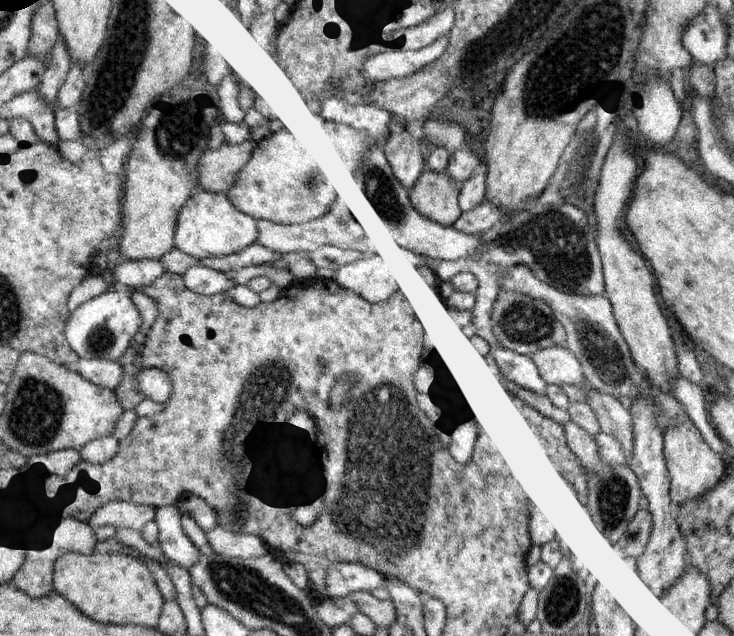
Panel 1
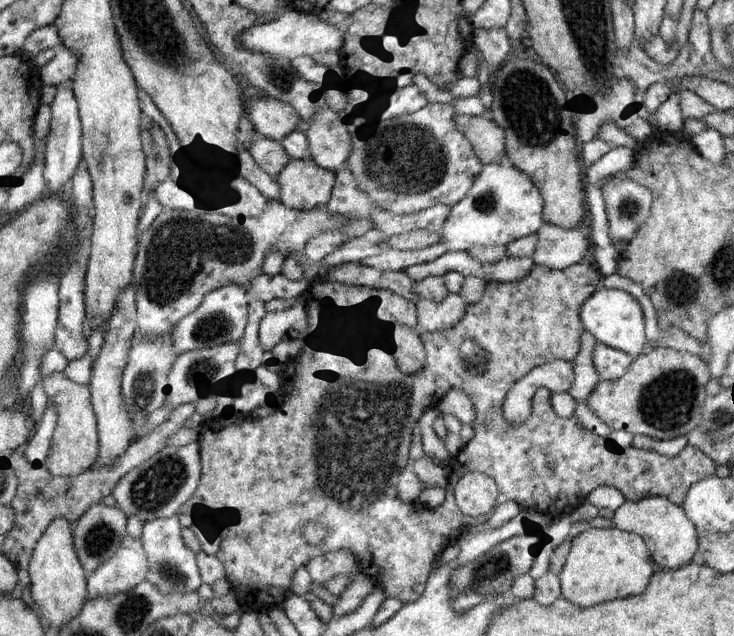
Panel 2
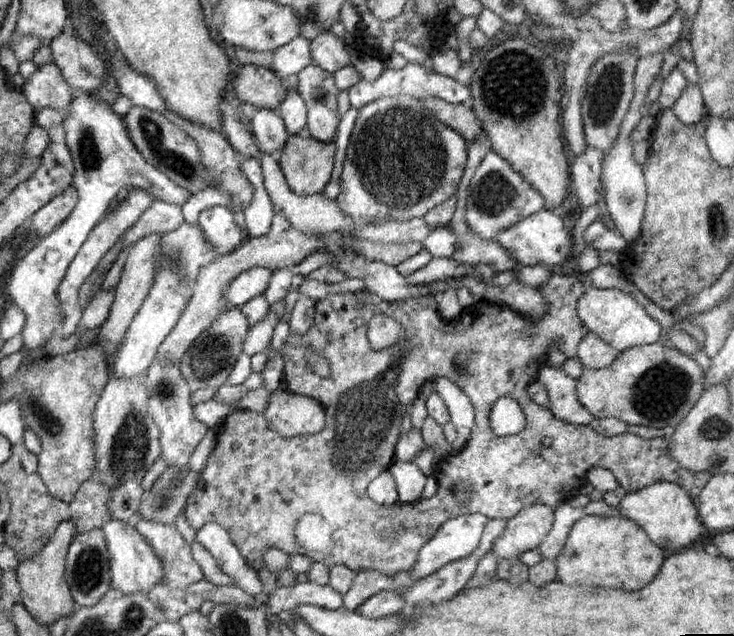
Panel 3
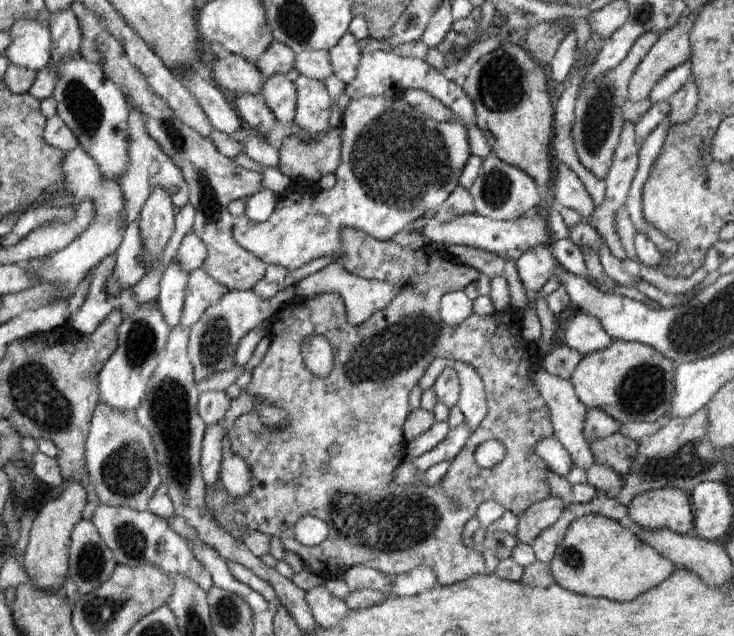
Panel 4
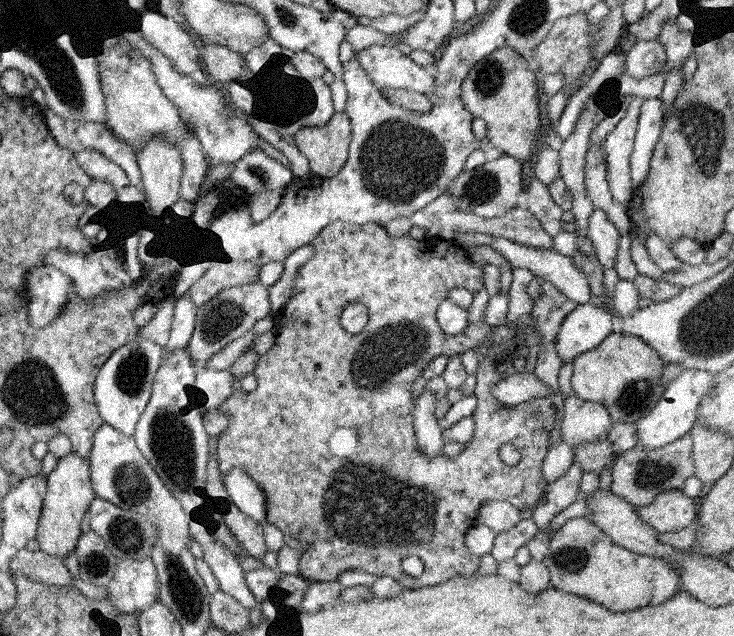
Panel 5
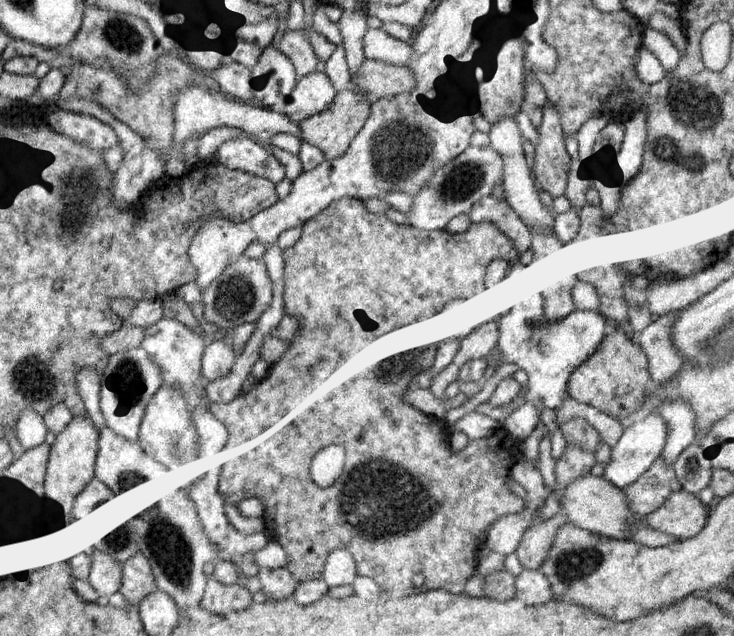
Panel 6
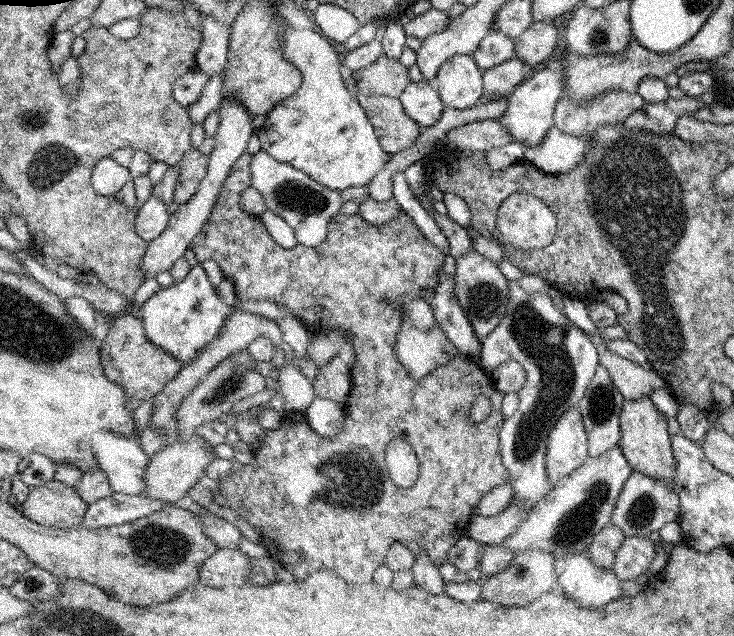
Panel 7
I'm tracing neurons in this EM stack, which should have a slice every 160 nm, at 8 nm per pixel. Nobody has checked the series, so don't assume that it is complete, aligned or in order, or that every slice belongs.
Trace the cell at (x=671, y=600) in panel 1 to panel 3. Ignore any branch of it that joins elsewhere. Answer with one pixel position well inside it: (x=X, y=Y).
(x=45, y=594)

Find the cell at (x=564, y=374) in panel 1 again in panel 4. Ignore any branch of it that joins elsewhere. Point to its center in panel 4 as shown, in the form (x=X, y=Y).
(x=213, y=341)

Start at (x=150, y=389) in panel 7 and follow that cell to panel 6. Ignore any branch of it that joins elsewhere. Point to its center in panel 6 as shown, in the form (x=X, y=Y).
(x=616, y=379)

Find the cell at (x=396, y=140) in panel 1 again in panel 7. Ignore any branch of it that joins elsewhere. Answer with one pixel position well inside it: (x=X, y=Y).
(x=420, y=103)

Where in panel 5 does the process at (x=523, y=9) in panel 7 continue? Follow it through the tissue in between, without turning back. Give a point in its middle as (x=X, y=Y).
(x=297, y=28)

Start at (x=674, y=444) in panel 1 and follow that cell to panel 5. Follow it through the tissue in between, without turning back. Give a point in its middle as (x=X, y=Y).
(x=3, y=214)

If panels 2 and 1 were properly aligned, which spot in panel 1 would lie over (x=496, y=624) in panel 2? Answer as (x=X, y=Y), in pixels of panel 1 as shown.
(x=234, y=635)

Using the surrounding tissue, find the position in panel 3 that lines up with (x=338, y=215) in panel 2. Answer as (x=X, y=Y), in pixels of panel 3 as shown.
(x=342, y=213)

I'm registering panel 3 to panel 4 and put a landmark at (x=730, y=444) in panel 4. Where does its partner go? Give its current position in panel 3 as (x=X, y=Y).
(x=733, y=440)

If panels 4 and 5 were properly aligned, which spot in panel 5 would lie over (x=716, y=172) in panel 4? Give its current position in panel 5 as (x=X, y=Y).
(x=719, y=169)

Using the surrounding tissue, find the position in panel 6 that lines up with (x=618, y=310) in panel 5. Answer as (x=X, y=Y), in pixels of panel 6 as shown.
(x=620, y=320)

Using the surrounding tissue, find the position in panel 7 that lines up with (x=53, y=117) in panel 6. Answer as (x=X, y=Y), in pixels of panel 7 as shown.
(x=667, y=129)

